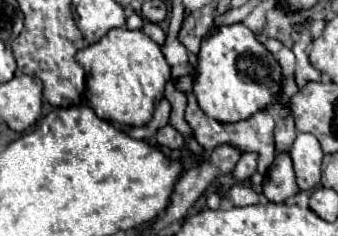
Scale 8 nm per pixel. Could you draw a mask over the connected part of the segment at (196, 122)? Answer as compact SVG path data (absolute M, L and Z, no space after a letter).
M185 92L187 96L187 110L185 110L185 120L187 124L191 126L193 130L193 136L195 140L209 152L217 146L233 146L237 148L241 154L247 154L247 152L253 152L257 154L257 172L259 174L265 174L267 168L273 164L273 158L275 158L275 144L273 144L273 130L275 130L275 122L273 122L273 116L271 116L271 108L263 108L259 110L257 114L253 114L251 118L243 120L243 122L237 122L237 124L221 124L217 120L211 120L199 106L197 106L197 100L195 100L195 94L193 92Z

